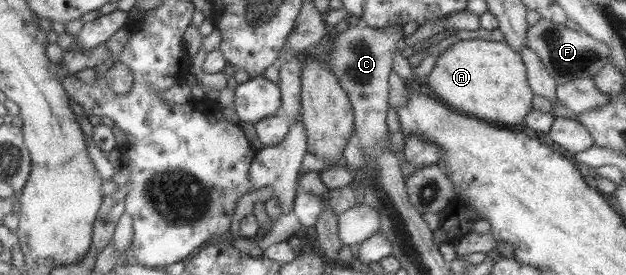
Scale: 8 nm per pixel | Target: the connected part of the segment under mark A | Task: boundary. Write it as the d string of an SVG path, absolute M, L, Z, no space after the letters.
M469 36L454 41L446 49L436 52L434 65L425 82L436 99L452 110L499 126L524 121L534 97L520 54L504 40L490 41Z

